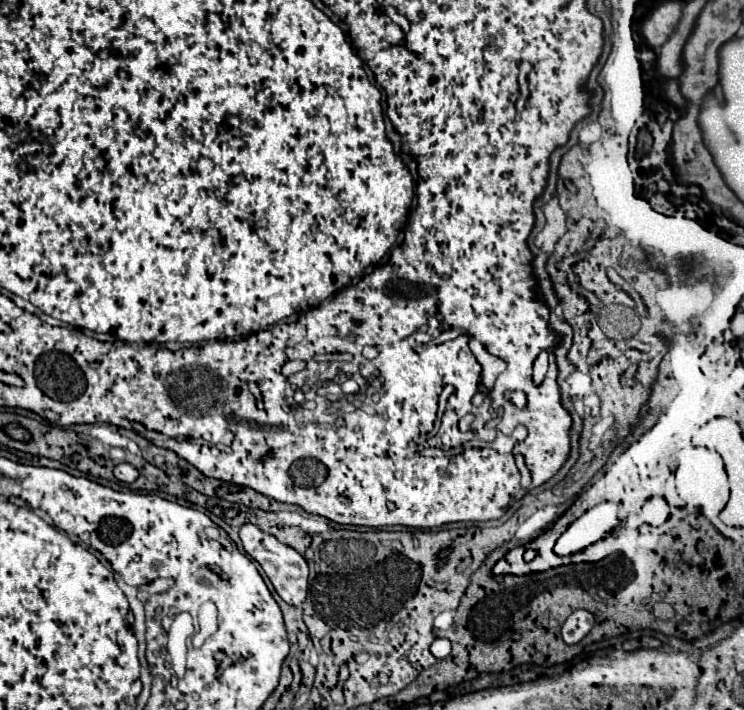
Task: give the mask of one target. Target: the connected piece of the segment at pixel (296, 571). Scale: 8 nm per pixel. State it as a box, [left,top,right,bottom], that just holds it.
[239,523,309,605]

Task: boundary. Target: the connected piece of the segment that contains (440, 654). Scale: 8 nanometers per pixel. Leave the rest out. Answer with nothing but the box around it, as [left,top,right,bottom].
[431,639,451,659]

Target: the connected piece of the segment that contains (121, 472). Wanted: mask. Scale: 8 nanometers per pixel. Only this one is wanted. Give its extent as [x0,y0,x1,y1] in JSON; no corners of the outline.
[115,463,139,483]

